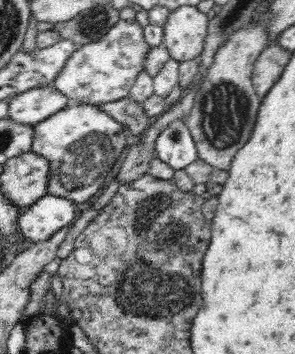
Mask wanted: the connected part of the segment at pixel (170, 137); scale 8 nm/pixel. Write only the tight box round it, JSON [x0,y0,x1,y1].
[155,120,198,170]

